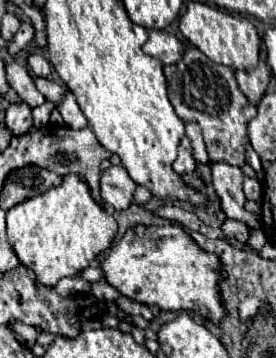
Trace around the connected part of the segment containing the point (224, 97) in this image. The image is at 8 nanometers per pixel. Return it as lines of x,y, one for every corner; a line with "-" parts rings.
187,49
183,59
175,65
167,65
165,67
165,77
167,77
167,89
169,89
169,99
177,111
177,115
189,123
195,121
199,123
201,131
203,131
203,139
207,145
207,153
213,161
227,161
231,165
243,167
245,165
245,145
249,143
247,137
247,123
249,119
253,119
257,115
255,105
237,89
237,81
235,75
229,67
219,65
215,61
211,61
207,55
203,55
199,49

